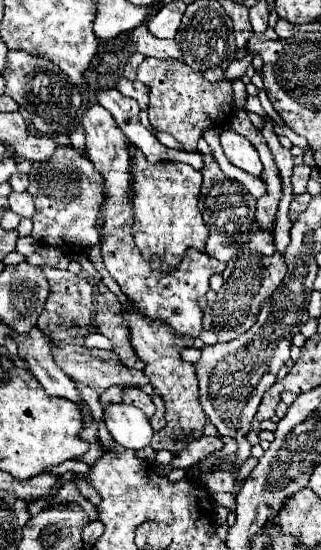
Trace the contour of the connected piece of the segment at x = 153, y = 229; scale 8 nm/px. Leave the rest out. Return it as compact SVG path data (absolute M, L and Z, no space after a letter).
M142 151L134 153L134 243L146 255L158 255L174 269L188 247L204 251L208 237L208 227L202 221L198 211L198 193L200 193L202 173L190 165L160 161L150 163Z

